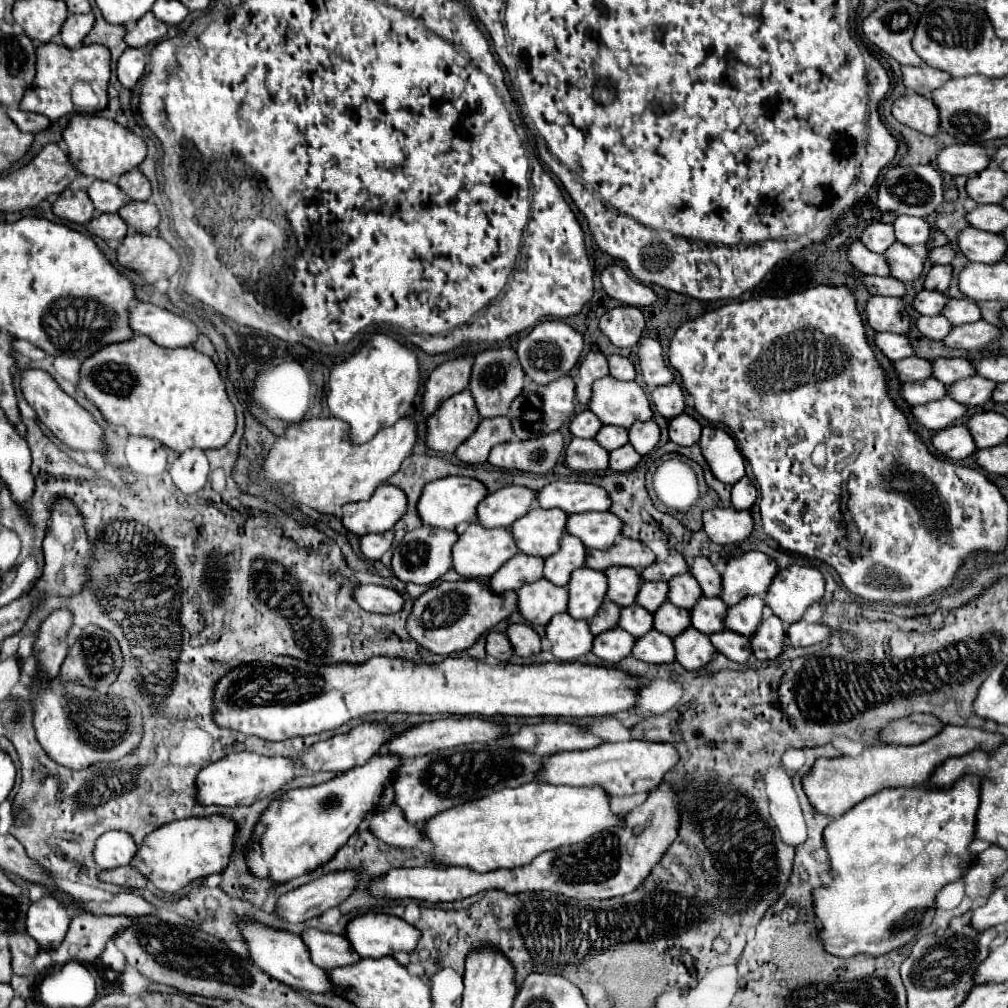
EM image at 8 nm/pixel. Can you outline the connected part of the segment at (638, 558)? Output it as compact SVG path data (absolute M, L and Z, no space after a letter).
M621 537L615 543L615 547L607 551L587 551L585 567L605 571L607 567L619 565L619 567L633 567L641 571L643 567L649 567L655 561L657 561L655 553L645 543L629 539L629 537Z

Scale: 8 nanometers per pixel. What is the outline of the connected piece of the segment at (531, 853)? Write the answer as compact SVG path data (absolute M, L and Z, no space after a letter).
M533 781L451 807L441 815L427 819L421 831L423 837L433 843L431 859L435 865L471 867L471 871L487 873L521 867L543 851L581 843L587 837L621 823L623 819L611 813L609 795L601 787L567 787Z

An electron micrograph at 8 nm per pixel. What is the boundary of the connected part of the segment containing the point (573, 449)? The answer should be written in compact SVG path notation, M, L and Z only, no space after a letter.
M573 439L567 447L567 467L583 473L583 471L603 471L609 467L607 463L609 453L599 447L599 443L595 439Z

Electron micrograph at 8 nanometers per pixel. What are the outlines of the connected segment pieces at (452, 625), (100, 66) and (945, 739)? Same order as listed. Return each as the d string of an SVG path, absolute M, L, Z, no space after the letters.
M459 579L459 581L441 581L435 587L429 587L413 605L407 629L411 637L421 643L425 649L451 655L467 651L475 645L475 641L489 633L497 623L507 621L515 607L515 591L495 593L481 579Z
M45 43L37 47L37 75L35 75L33 85L23 95L21 109L47 115L51 121L57 121L63 116L79 112L79 107L97 109L99 104L101 109L105 109L107 99L109 99L107 97L109 73L111 73L109 51L103 45L93 43L93 45L81 45L75 49L69 49L59 43Z
M945 725L935 737L919 743L919 745L883 745L864 746L863 741L851 739L845 735L835 735L833 744L839 750L844 750L842 757L825 759L819 757L807 775L803 775L803 791L809 797L809 803L815 811L827 817L841 817L849 809L853 809L863 799L879 793L881 789L893 787L913 787L923 785L933 769L941 765L947 757L957 757L971 753L975 749L983 749L987 753L995 751L999 745L1007 743L1007 739L995 731L985 731L977 727L959 727L959 725Z

